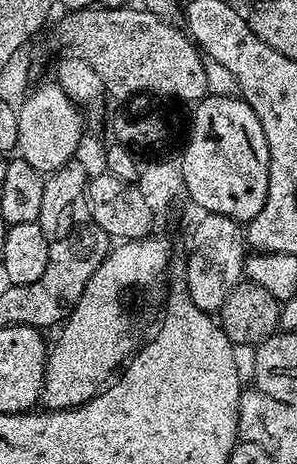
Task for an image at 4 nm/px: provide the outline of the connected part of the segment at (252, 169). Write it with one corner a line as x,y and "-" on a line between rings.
208,94
194,103
195,115
191,118
191,135
187,147
181,152
183,163
183,189
190,201
207,210
208,214
229,216
234,222
246,224
261,212
269,192
269,144
265,140
265,128
257,120
257,112
249,108
243,97
230,98

